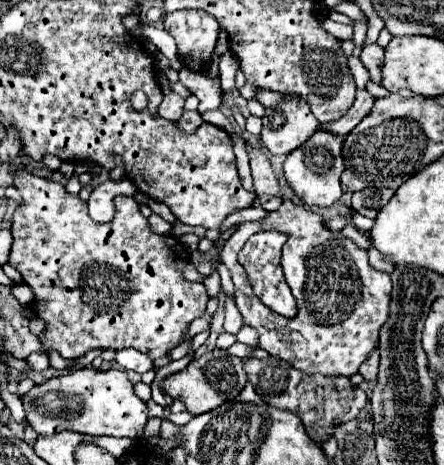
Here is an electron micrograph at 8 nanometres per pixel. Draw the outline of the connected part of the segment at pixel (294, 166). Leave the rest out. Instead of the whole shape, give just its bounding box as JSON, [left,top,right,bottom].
[283,129,345,207]

